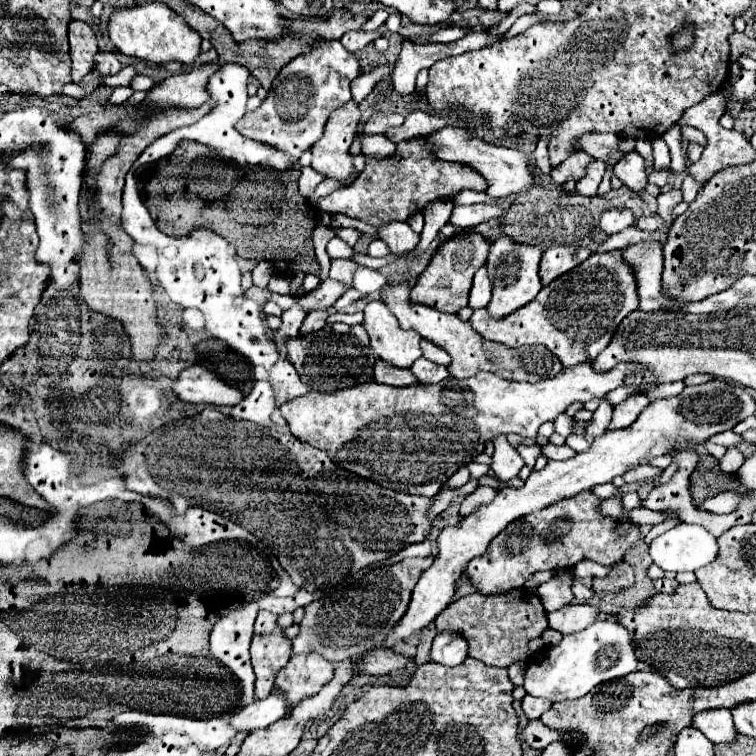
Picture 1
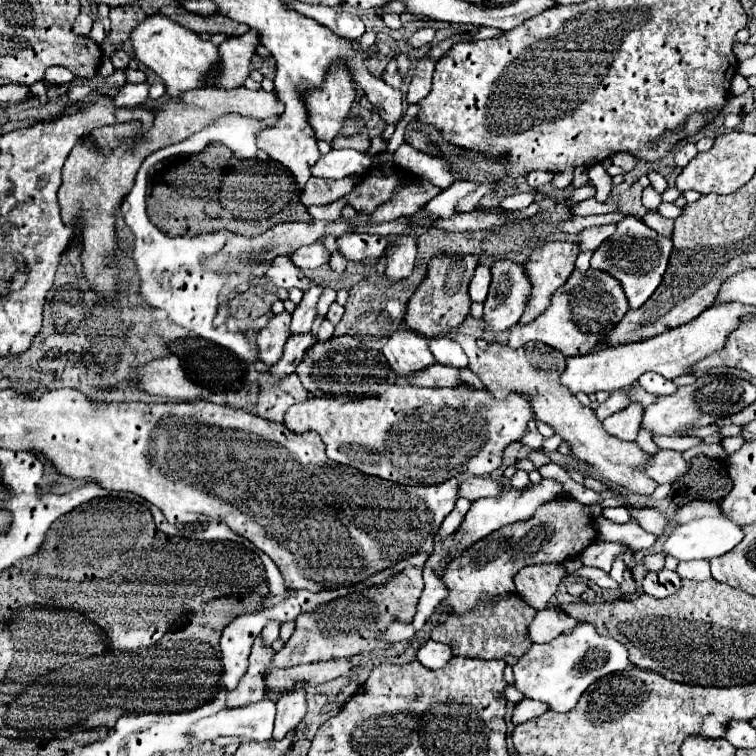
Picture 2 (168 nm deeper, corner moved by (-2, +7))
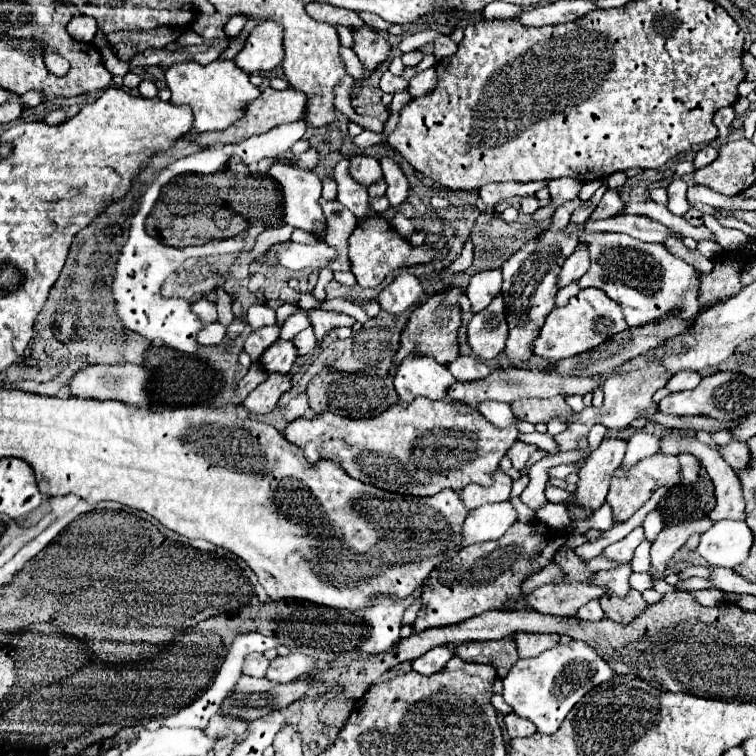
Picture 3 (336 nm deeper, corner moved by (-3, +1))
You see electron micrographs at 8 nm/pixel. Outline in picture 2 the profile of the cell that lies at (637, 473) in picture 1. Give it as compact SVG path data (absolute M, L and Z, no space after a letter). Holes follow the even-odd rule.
M659 450L653 460L645 466L645 472L657 482L657 484L671 484L677 478L681 478L689 470L689 464L677 450Z

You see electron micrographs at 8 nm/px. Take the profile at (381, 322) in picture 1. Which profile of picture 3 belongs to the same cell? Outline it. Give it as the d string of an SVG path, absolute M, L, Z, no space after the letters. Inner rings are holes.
M406 356L396 366L394 388L404 402L412 402L416 396L430 400L446 400L446 390L456 378L430 356Z

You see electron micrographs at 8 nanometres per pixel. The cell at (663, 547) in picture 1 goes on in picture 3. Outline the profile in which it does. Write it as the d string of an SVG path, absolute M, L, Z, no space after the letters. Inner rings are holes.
M720 520L700 536L700 544L694 552L708 564L734 568L746 560L750 546L752 532L746 522Z

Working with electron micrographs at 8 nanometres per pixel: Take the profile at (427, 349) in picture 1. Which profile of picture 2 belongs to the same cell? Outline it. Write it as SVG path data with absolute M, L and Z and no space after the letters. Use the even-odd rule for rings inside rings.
M443 336L443 338L431 338L429 340L429 348L431 348L431 352L433 352L433 356L437 358L439 364L455 366L455 368L465 368L467 366L465 352L461 350L461 346L457 342L453 342L447 336Z

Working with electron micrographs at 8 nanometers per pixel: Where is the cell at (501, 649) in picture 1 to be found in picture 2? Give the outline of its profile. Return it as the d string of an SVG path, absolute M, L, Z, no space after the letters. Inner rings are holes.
M517 594L497 600L491 606L479 604L473 612L467 612L463 616L447 616L445 622L437 624L431 632L431 638L435 642L443 642L451 646L455 656L467 656L467 658L483 658L483 660L505 660L509 666L513 666L525 650L533 644L527 634L527 626L537 614L535 608L529 608Z

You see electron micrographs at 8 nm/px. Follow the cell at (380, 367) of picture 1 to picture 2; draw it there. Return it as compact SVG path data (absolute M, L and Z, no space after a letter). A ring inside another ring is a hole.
M441 364L415 372L413 376L409 376L407 382L413 386L427 386L427 388L445 388L445 386L463 384L457 368L449 368L449 366L441 366Z

